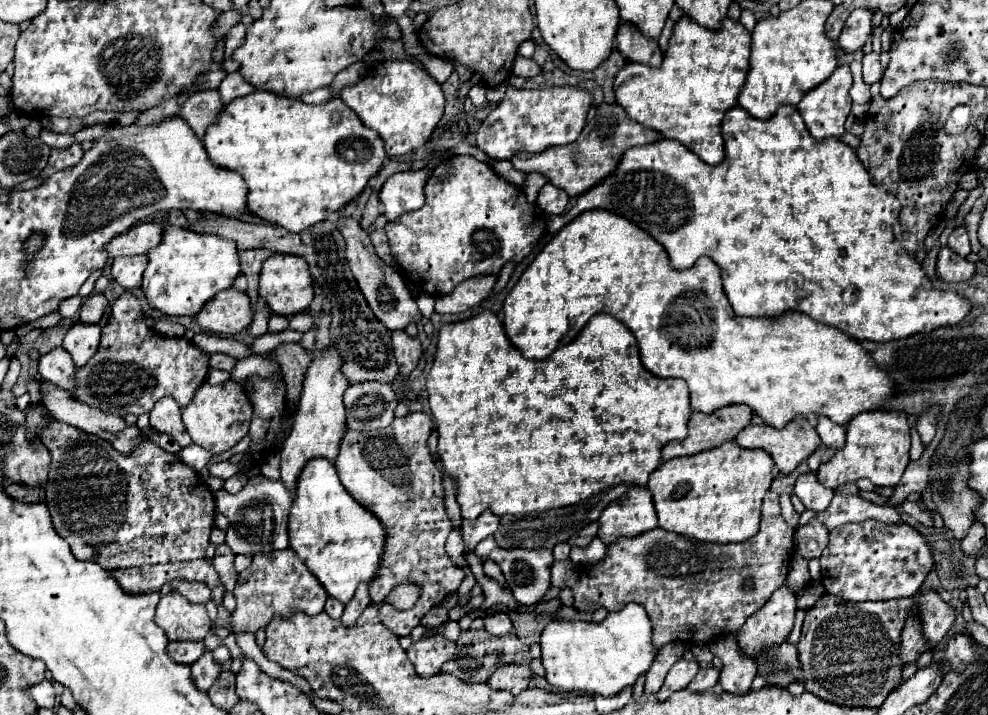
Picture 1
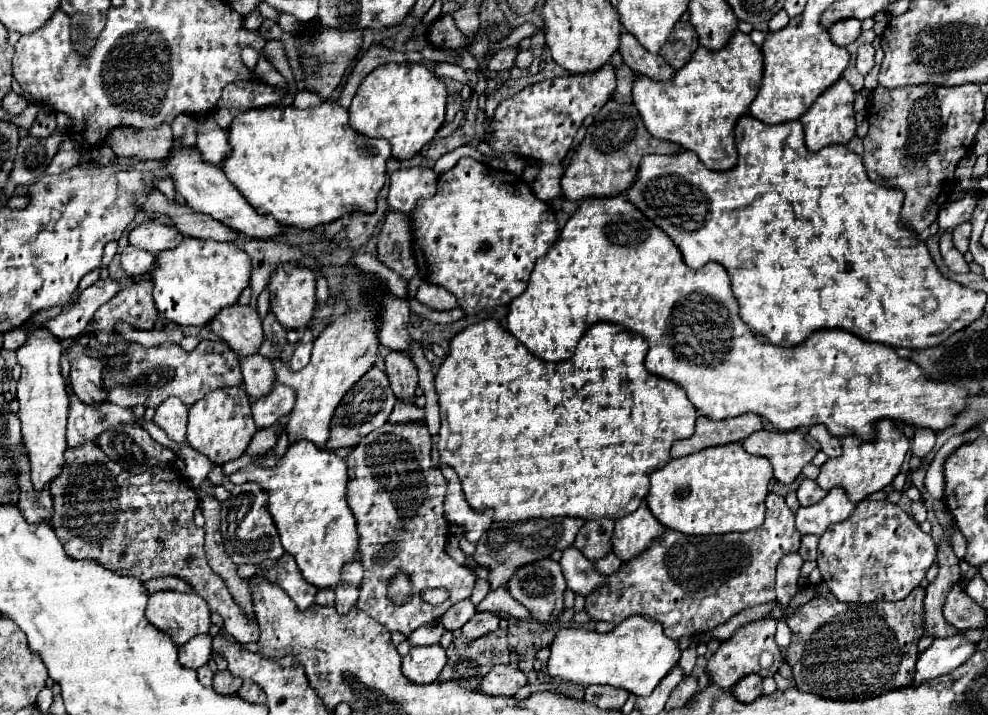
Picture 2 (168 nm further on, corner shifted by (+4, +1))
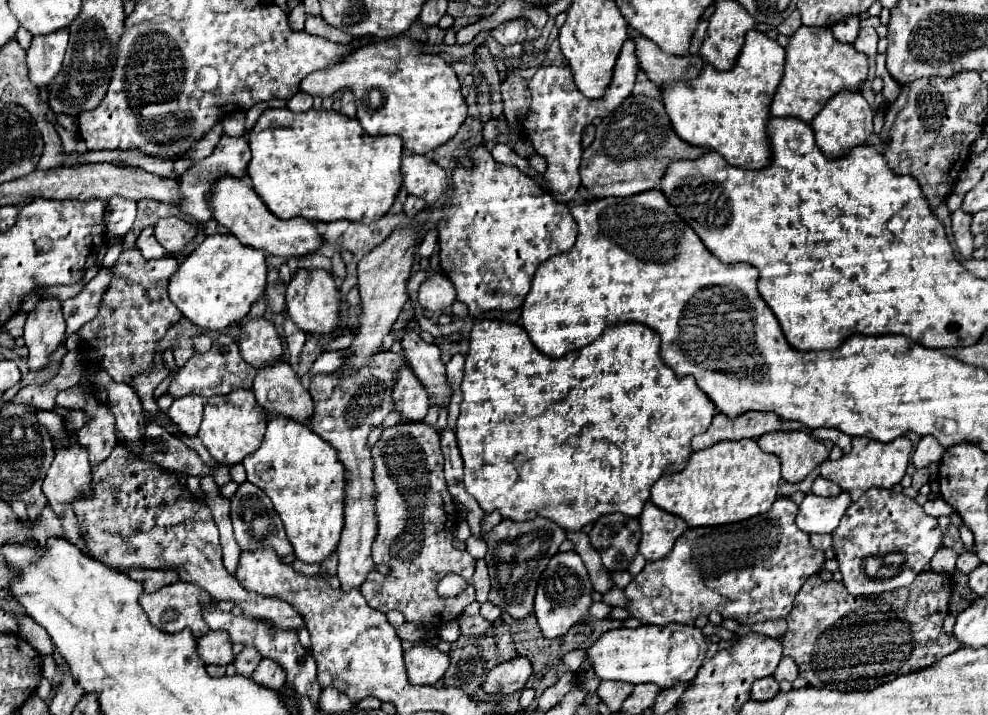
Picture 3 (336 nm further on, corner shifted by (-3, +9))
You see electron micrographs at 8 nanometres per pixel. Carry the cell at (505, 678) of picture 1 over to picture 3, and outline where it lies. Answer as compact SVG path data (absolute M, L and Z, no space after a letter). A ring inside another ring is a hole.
M515 657L511 661L505 661L505 663L499 663L497 667L493 667L483 683L483 691L485 693L515 693L515 691L521 691L527 683L527 679L531 677L533 669L531 669L531 663L529 659L525 657Z

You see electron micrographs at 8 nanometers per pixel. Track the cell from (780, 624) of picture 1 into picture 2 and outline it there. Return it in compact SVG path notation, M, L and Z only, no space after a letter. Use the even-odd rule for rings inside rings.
M760 619L760 621L754 621L754 623L748 623L744 627L740 627L728 641L720 643L718 651L708 659L708 665L706 665L706 673L710 677L710 683L718 685L720 689L724 691L732 691L732 687L746 675L750 673L756 673L760 677L768 677L768 675L774 675L782 663L782 653L774 641L774 633L776 633L776 625L778 621L776 619ZM764 651L770 651L774 655L774 665L770 669L762 669L758 665L758 657L764 653Z

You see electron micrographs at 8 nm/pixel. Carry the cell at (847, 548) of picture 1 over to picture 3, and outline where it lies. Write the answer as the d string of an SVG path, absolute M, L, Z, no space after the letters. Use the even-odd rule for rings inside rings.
M871 489L861 499L851 503L845 515L841 517L839 527L833 531L833 551L839 563L839 571L843 575L845 589L851 595L871 595L871 593L893 591L913 583L913 579L927 569L931 557L941 547L941 539L943 533L937 519L927 515L915 499L903 493L893 493L889 489ZM893 551L905 557L901 571L891 579L879 579L879 577L867 579L867 573L863 569L865 559L877 555L881 557Z

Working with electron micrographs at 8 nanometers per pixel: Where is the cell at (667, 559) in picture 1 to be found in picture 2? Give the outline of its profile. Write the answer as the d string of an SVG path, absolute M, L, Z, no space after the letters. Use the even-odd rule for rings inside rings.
M770 493L766 497L766 521L758 529L746 533L724 533L708 537L688 537L684 533L666 529L666 533L660 539L656 539L650 545L650 549L646 549L636 559L624 563L618 573L608 575L606 587L586 597L586 611L594 621L610 623L622 623L632 615L654 619L664 627L664 633L670 639L680 639L684 635L700 635L726 623L730 617L734 617L746 607L776 601L776 565L784 555L798 551L800 539L802 535L794 527L794 513L788 509L784 497Z

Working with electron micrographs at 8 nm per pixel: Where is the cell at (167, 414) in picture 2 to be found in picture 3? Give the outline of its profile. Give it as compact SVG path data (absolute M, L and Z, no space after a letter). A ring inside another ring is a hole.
M185 395L173 401L167 415L175 421L175 425L189 437L197 435L201 417L203 417L203 397Z

